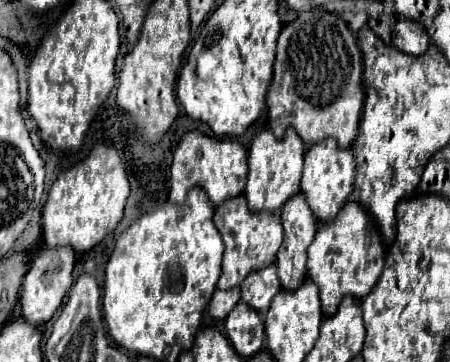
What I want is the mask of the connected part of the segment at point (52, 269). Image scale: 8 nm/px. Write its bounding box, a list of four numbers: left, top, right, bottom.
[20,248,76,326]

